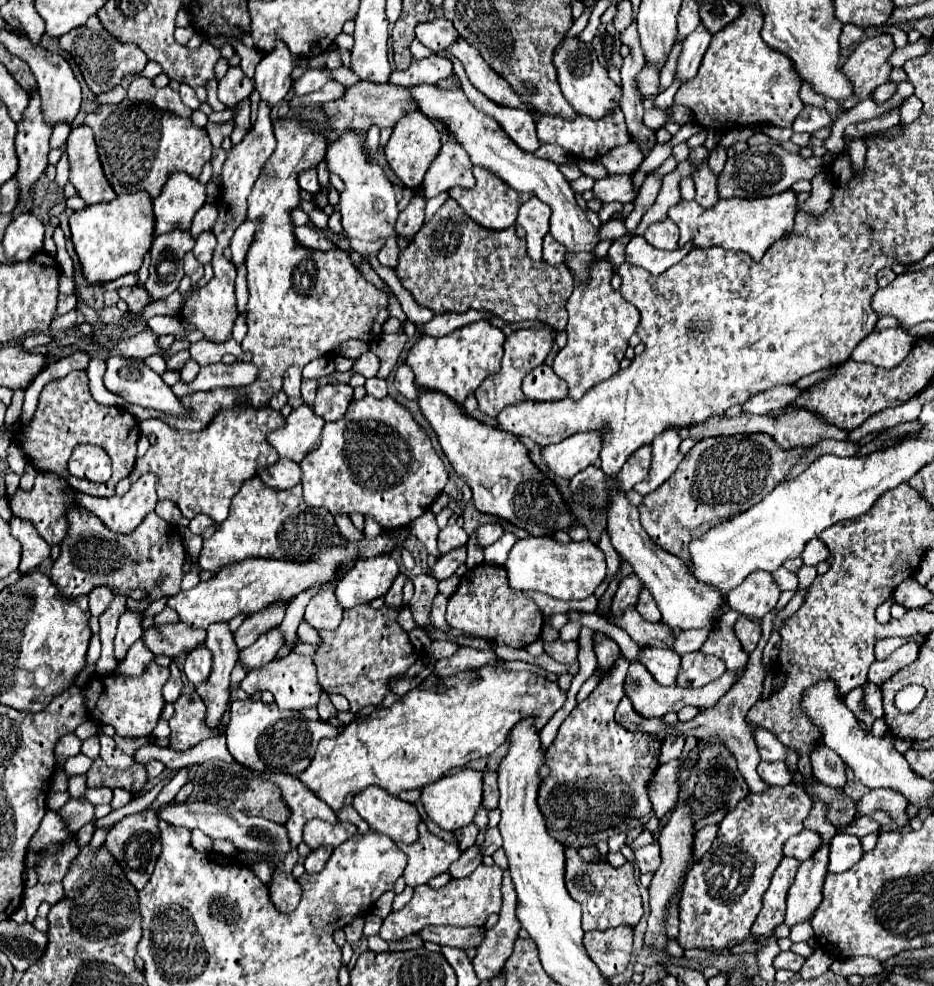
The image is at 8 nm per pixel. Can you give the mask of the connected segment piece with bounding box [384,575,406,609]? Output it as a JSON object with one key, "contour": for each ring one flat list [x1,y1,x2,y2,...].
{"contour":[[400,575,396,579,394,587,386,593,386,597,384,597,386,607,390,607,390,609,402,609,404,607,404,601,402,601,402,585,404,585,404,581,406,581,406,575]]}

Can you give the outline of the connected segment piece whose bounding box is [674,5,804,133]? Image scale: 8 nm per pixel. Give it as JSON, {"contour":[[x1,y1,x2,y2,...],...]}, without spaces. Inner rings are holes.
{"contour":[[742,7,738,19,712,35,696,79,678,89,676,103,688,107,702,127,718,133,726,133,734,125,792,127,796,115,804,109,798,97,800,75,786,55,772,51,762,41,760,23,762,15,758,7]]}

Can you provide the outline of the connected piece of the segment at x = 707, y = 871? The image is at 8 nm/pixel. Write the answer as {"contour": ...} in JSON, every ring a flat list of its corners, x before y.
{"contour":[[784,785,784,787,768,787,762,793,750,793,746,799,738,803,734,811,730,811,722,823,718,825,718,835,704,859,696,863,686,877,682,899,680,899,680,935,678,941,682,949,694,947,726,947,726,943,748,937,748,929,756,921,756,915,762,907,764,891,768,889,770,877,778,863,782,861,782,843,800,833,804,829,802,821,810,811,810,797,800,785]]}

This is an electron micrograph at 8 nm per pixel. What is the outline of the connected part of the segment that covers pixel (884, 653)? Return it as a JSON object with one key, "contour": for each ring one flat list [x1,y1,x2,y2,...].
{"contour":[[890,637,880,640,880,643,876,643,876,659,882,661,882,659,888,658,892,651,895,651,900,645,908,643,904,638,901,637]]}

